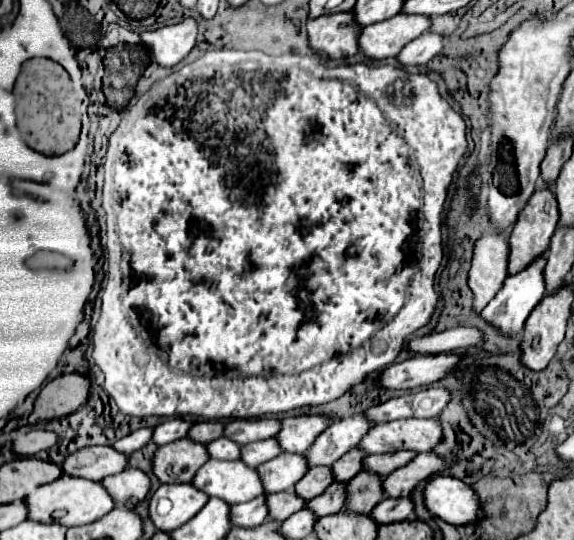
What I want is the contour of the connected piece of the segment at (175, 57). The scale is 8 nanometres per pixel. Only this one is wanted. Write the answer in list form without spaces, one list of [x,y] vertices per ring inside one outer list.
[[[186,18],[172,26],[162,26],[158,30],[142,32],[142,42],[152,54],[152,60],[160,66],[172,68],[182,62],[188,52],[196,46],[198,36],[198,20]]]

